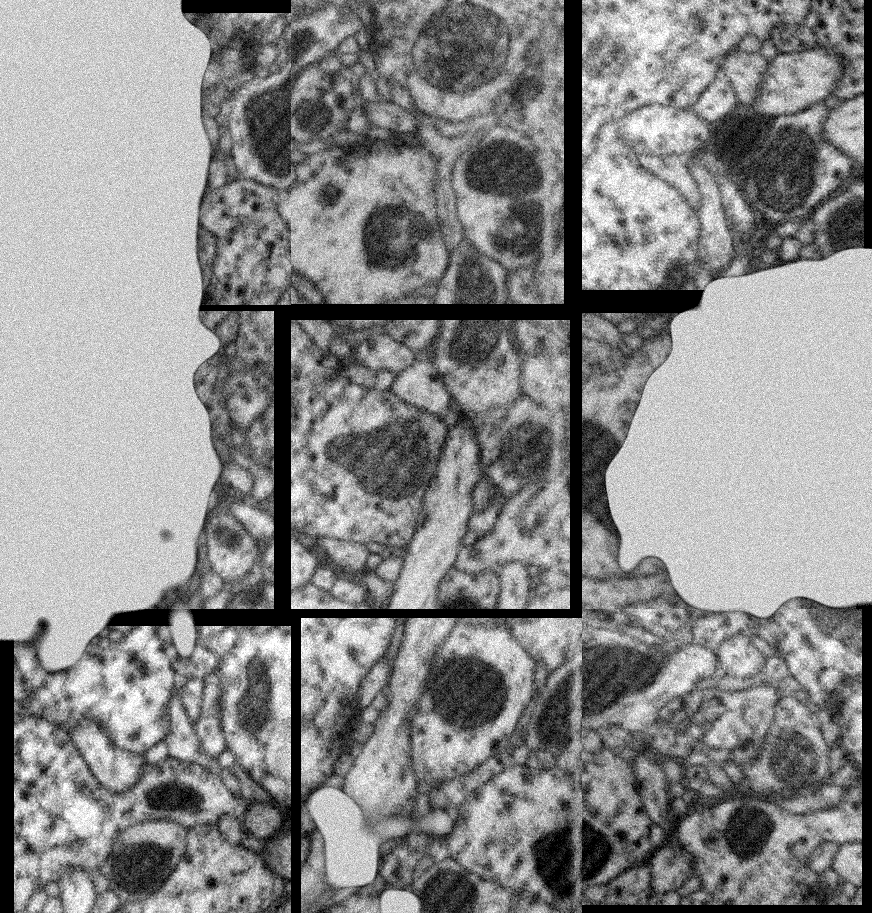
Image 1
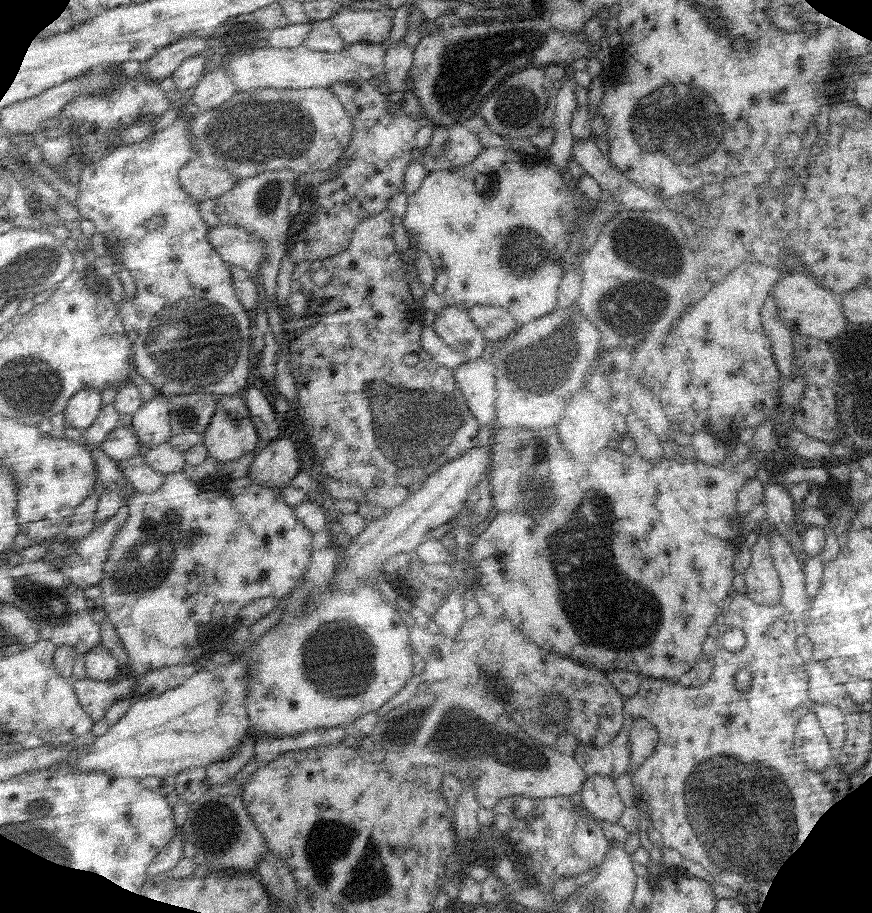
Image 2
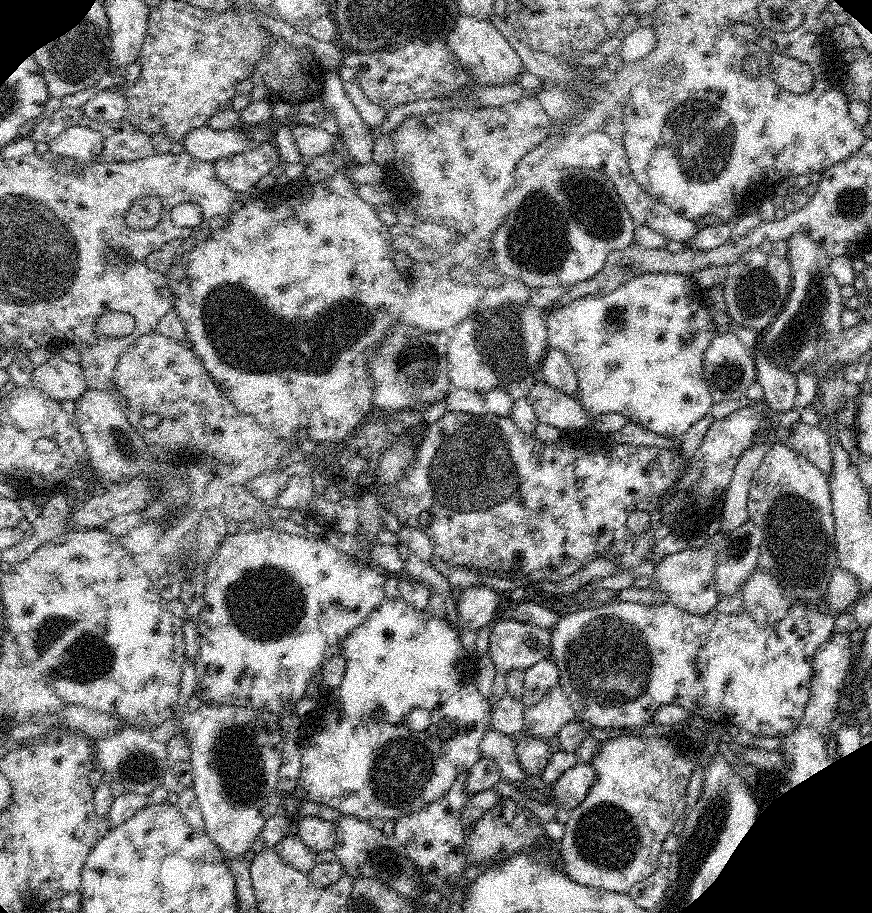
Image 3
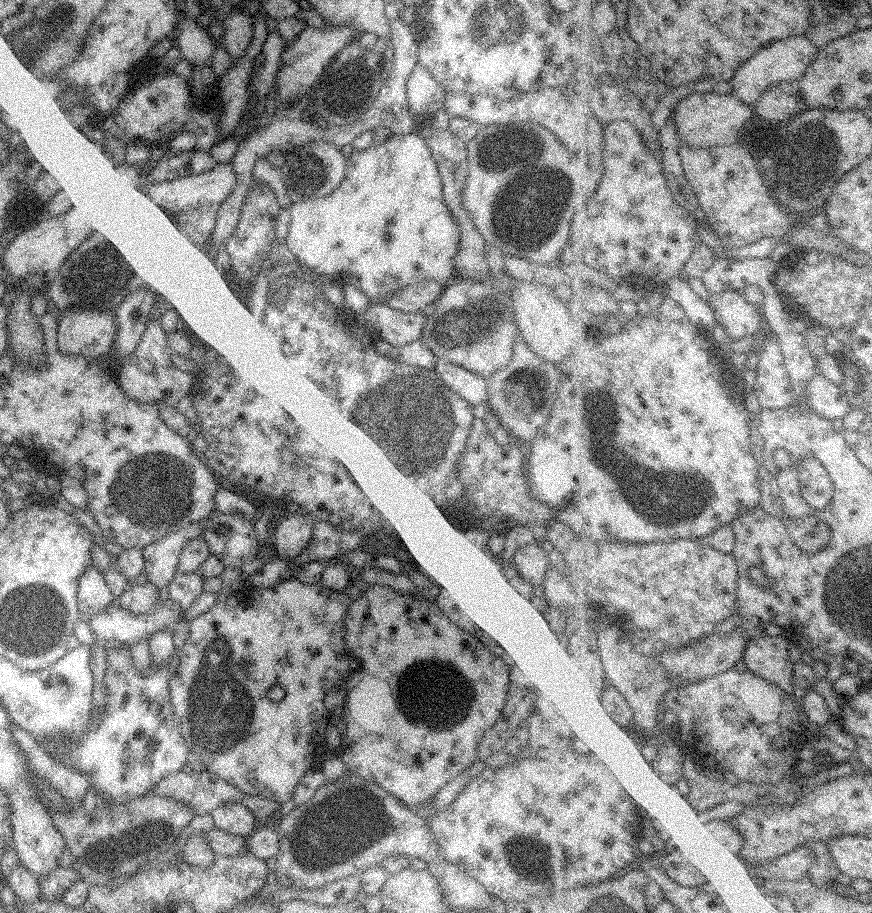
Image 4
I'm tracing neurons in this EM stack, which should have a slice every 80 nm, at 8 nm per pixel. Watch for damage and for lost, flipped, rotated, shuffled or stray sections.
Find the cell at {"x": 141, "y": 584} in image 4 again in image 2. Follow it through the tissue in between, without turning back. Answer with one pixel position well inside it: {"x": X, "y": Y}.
{"x": 120, "y": 444}

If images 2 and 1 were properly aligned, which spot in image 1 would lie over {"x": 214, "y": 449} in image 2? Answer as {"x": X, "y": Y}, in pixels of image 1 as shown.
{"x": 224, "y": 568}

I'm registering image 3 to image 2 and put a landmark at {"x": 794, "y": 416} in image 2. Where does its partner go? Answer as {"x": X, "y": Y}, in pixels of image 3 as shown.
{"x": 384, "y": 100}

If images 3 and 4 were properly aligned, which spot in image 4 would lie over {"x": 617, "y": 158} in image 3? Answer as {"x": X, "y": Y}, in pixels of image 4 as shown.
{"x": 540, "y": 98}

